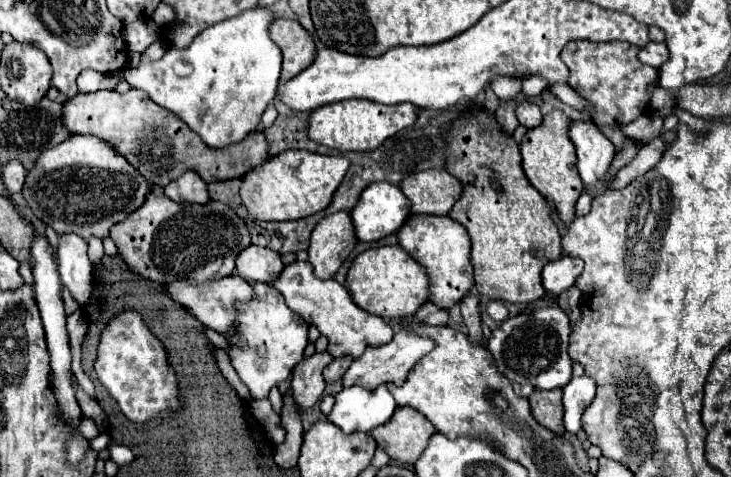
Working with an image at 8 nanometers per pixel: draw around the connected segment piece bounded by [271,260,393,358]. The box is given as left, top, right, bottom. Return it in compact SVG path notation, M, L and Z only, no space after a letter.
M293 262L283 268L277 280L271 282L287 300L287 306L301 314L301 318L307 324L315 324L321 334L329 338L327 350L337 358L343 354L351 354L353 358L359 358L363 350L371 346L381 346L393 338L393 328L381 318L365 312L357 304L353 304L353 298L345 286L341 286L335 278L321 280L313 274L313 266L309 262Z

